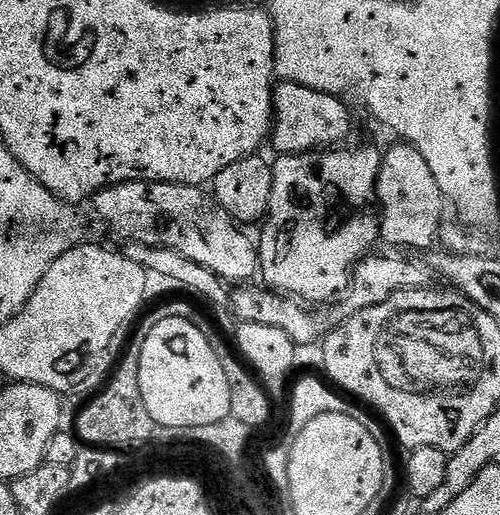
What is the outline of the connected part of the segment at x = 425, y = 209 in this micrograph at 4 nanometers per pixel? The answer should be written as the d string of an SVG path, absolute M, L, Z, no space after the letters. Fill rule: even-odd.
M394 144L398 145L385 150L377 177L375 196L381 217L379 234L384 243L396 247L429 250L435 246L444 220L444 198L424 157L411 145Z

